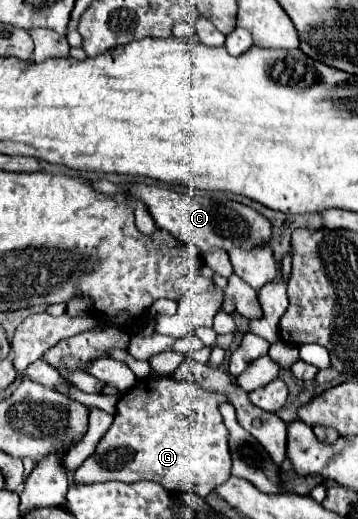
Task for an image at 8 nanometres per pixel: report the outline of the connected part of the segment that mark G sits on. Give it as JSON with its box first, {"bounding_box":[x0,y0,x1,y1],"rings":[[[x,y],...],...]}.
{"bounding_box":[74,378,232,496],"rings":[[[144,378],[134,388],[130,388],[116,406],[114,422],[108,432],[100,438],[92,456],[88,456],[74,472],[76,484],[96,484],[96,482],[140,482],[152,480],[162,484],[168,492],[194,492],[198,496],[208,496],[216,486],[224,484],[230,474],[232,460],[228,456],[228,430],[222,422],[218,406],[226,398],[216,392],[206,392],[192,382],[176,382],[172,378]]]}

